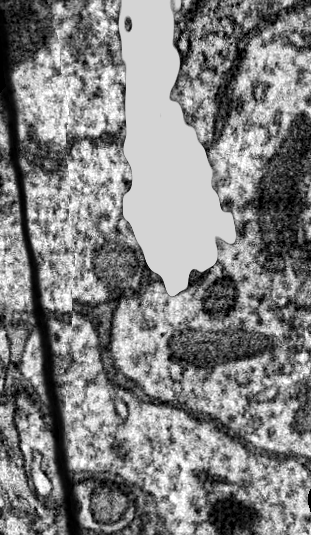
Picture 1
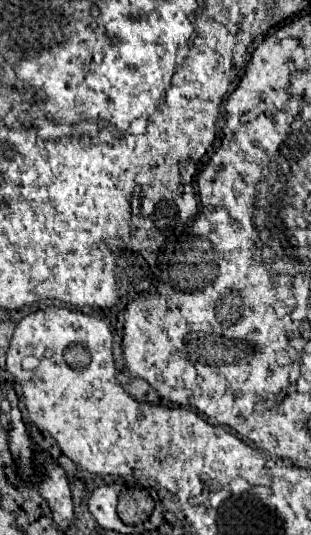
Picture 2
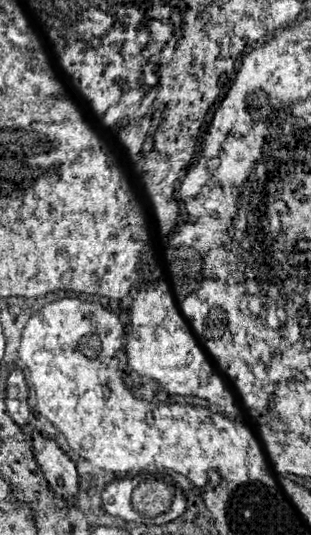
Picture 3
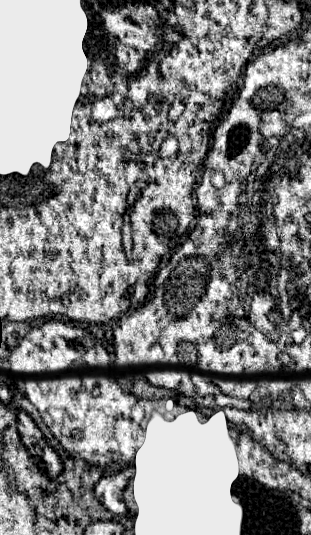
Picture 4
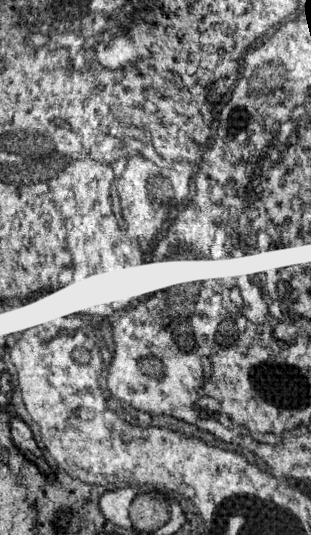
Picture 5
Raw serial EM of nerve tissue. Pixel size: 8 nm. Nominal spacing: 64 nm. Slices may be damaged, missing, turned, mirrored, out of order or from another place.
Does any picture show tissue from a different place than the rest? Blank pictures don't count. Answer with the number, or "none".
none

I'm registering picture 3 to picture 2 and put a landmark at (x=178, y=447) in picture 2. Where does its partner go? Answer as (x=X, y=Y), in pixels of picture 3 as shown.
(x=193, y=437)

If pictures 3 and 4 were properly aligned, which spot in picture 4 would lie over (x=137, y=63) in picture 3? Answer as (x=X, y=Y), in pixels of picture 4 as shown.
(x=152, y=61)

